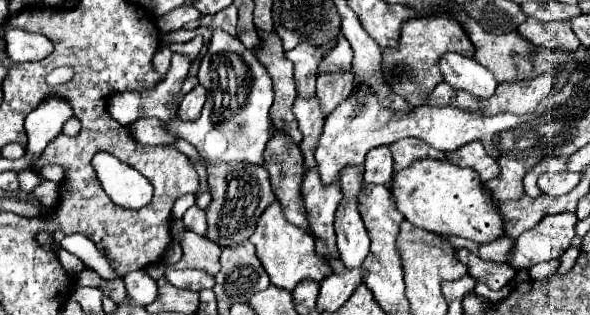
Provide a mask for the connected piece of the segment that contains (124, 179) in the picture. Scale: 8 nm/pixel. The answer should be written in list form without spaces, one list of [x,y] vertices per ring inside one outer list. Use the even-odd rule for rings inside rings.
[[[97,153],[93,157],[93,169],[103,185],[103,191],[115,205],[125,209],[141,209],[151,201],[151,183],[139,175],[137,169],[119,161],[111,153]]]

